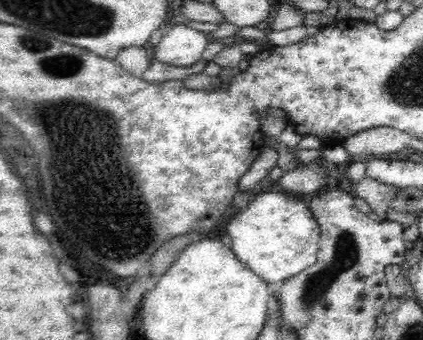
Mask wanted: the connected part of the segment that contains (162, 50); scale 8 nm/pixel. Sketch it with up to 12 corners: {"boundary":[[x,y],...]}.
{"boundary":[[183,23],[166,24],[152,59],[189,67],[209,38]]}

